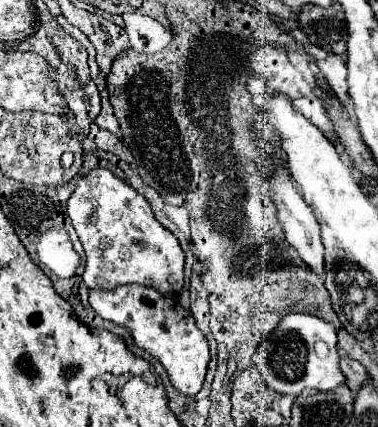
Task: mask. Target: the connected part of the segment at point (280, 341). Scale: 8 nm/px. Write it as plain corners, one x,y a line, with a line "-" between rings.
290,313
280,321
280,325
270,333
260,347
264,355
264,363
274,371
268,375
268,385
280,395
300,395
302,389
316,391
332,391
340,387
346,377
338,367
338,351
336,351
336,329
334,325
304,313

